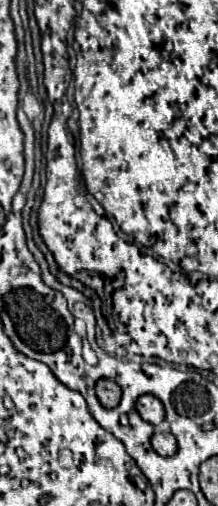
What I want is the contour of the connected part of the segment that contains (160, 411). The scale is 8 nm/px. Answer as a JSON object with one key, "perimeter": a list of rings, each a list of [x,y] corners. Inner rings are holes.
{"perimeter":[[[144,394],[136,400],[136,410],[142,416],[142,420],[150,422],[150,424],[160,424],[164,420],[164,406],[162,402],[152,396],[152,394]]]}

